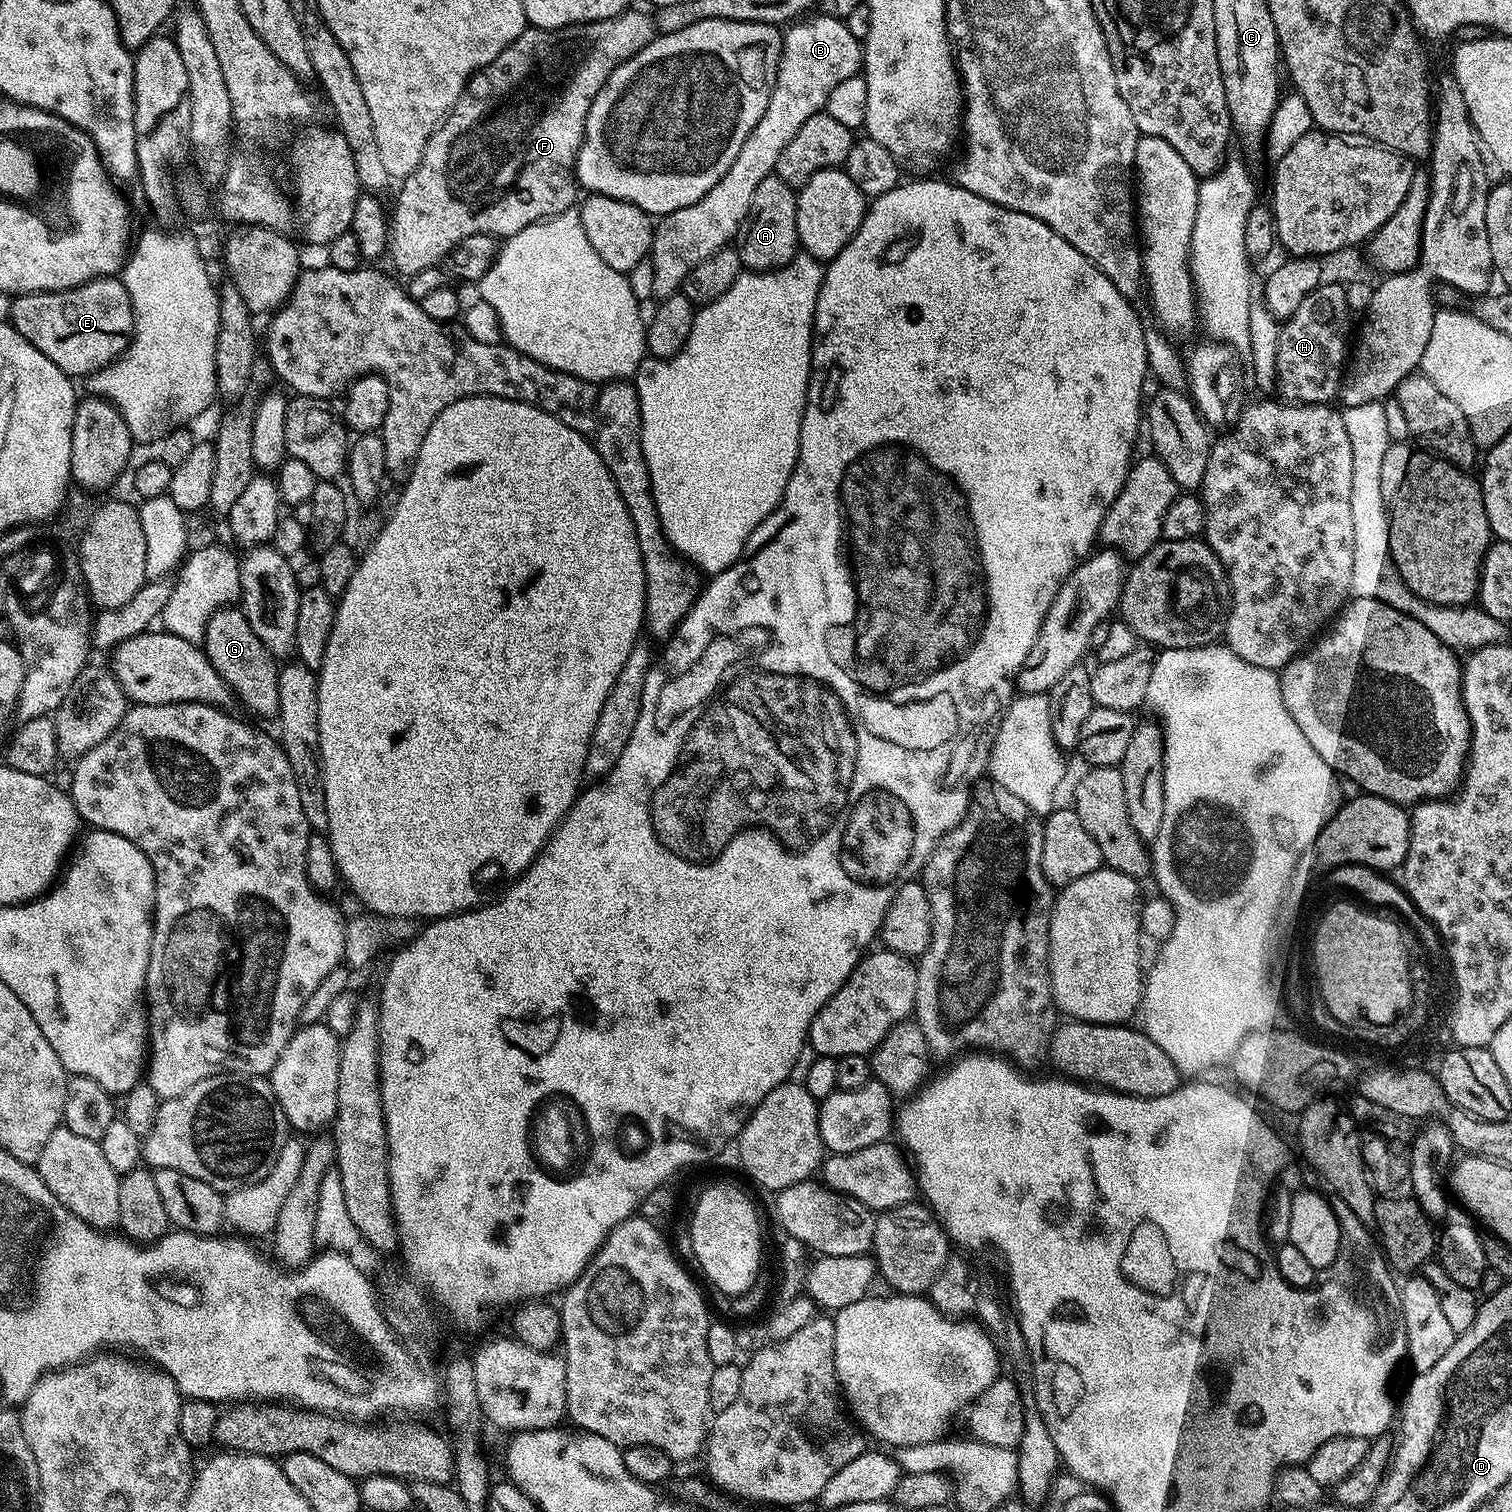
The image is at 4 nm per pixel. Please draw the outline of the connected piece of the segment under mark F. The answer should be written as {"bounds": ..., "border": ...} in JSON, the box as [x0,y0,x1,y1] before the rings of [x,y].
{"bounds":[386,10,654,277],"border":[[[629,10],[626,12],[619,12],[614,18],[610,20],[599,20],[594,24],[573,24],[566,28],[525,28],[522,34],[518,34],[518,38],[514,38],[514,42],[510,42],[510,46],[506,46],[506,50],[502,50],[502,54],[498,54],[498,58],[494,58],[494,62],[490,62],[482,70],[478,70],[473,76],[468,79],[468,84],[462,90],[462,94],[458,98],[458,102],[453,106],[451,112],[441,120],[439,126],[434,130],[434,134],[426,142],[426,150],[422,154],[422,162],[418,162],[418,170],[414,170],[414,174],[410,174],[399,185],[400,193],[396,196],[396,209],[391,209],[390,212],[390,231],[388,234],[388,247],[386,249],[387,255],[392,255],[392,264],[400,272],[405,272],[405,277],[412,277],[422,270],[427,268],[435,268],[454,250],[454,246],[458,246],[458,242],[462,242],[464,236],[470,234],[478,234],[479,232],[491,232],[498,238],[507,238],[513,236],[514,233],[522,231],[526,226],[536,224],[540,220],[549,220],[552,216],[562,214],[566,209],[573,207],[577,203],[578,195],[578,181],[576,179],[576,159],[580,153],[580,147],[584,141],[584,131],[586,130],[586,114],[590,114],[590,106],[594,102],[594,98],[598,94],[598,90],[602,90],[602,86],[606,86],[606,78],[610,78],[610,74],[614,74],[614,70],[618,70],[618,66],[622,66],[622,62],[626,62],[630,58],[634,58],[634,54],[638,54],[638,50],[642,50],[645,46],[654,39],[654,22],[653,19],[644,12],[635,12]]]}

